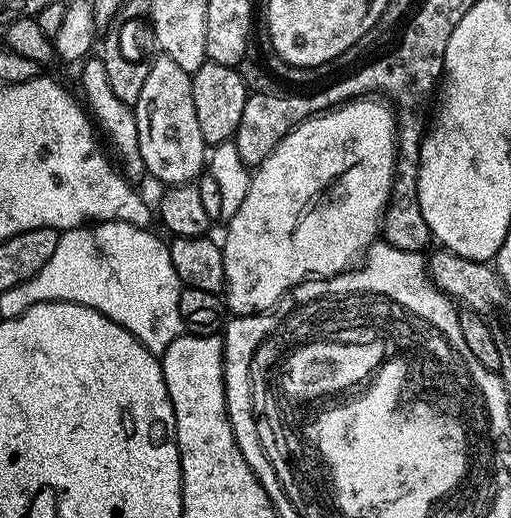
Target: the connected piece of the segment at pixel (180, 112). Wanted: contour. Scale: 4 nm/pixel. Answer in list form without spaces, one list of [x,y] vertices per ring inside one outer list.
[[[138,97],[134,104],[134,116],[141,160],[145,163],[148,175],[156,177],[164,185],[186,185],[203,174],[207,164],[208,144],[202,138],[200,125],[197,124],[193,99],[141,99]]]

